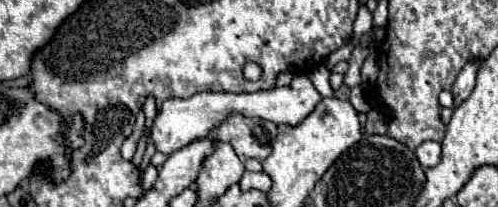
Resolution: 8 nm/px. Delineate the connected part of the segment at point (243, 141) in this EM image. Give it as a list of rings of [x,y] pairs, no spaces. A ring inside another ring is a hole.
[[[234,114],[216,130],[216,138],[232,144],[242,162],[248,158],[262,160],[270,154],[270,146],[276,138],[276,124]]]

